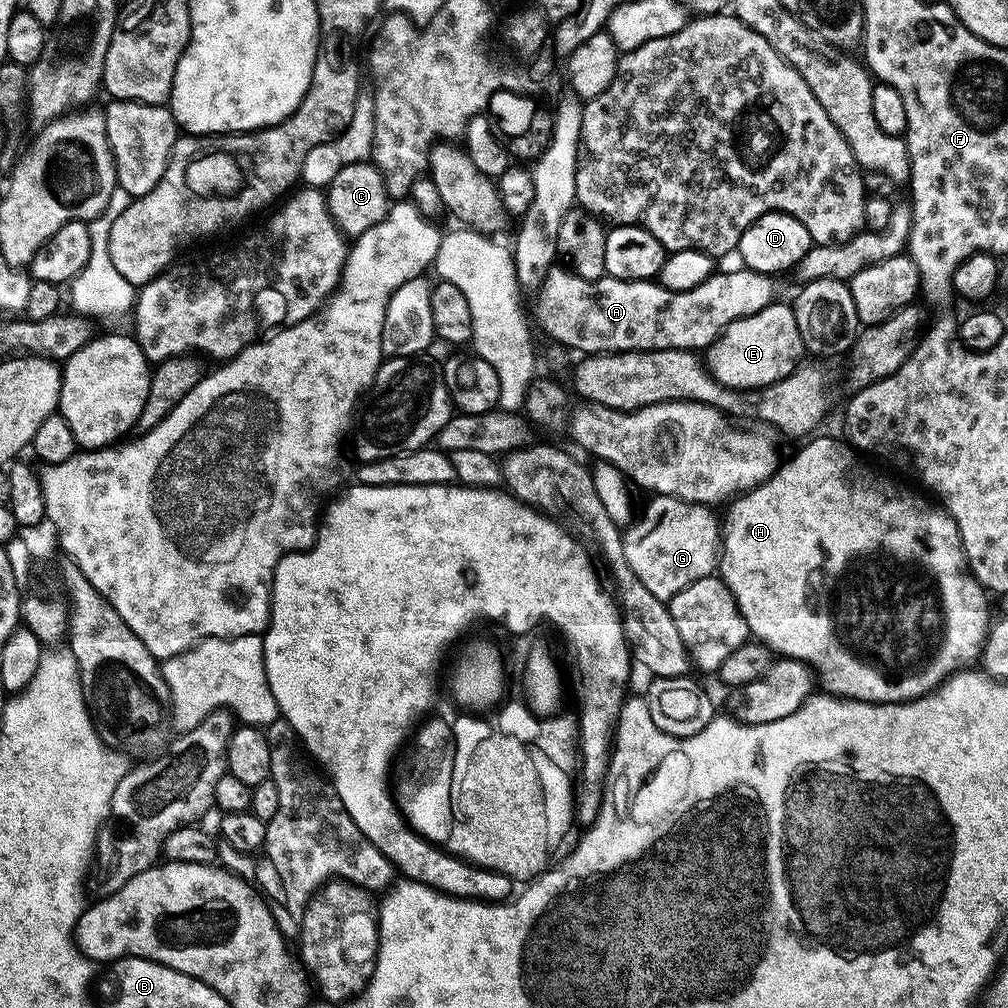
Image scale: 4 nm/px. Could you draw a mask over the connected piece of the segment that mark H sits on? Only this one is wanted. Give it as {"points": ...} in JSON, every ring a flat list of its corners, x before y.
{"points":[[816,434,807,441,808,444,801,450,797,456,792,457,785,465,784,463,777,469,775,475,768,477,766,482,762,482,756,488,751,488,749,492,737,495,735,499,727,505,728,521,723,521,722,524,722,547,720,550,720,558,718,561,718,575,724,584,730,590,730,594,734,594,738,610,742,614,742,618,746,618,748,623,749,633,759,643,765,644,767,648,772,649,773,653,779,654,784,658,795,658,803,660,805,664,813,666,817,671,821,670,826,684,827,691,831,695,841,697,846,700,866,700,872,704,903,704,905,700,916,700,919,696,924,696,927,692,932,692,941,682,947,680,954,672,961,671,971,660,979,661,984,651,984,642,988,639,990,631,990,622,987,621,988,614,986,608,988,606,989,597,986,595,986,589,981,586,968,571,968,559,964,556,964,547,962,546,962,538,958,534,958,526,954,522,954,518,949,512,945,512,943,507,931,504,927,500,927,495,919,496,916,492,907,492,904,488,899,488,892,480,887,480,884,476,879,476,872,468,867,468,864,464,859,464,856,461,858,457,857,449,843,439,835,440,832,436,820,436]]}

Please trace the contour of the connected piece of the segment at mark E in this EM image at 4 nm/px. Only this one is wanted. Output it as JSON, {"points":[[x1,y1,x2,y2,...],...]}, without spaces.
{"points":[[774,302,758,310,758,314,730,322,730,326,726,326,720,337,706,349,708,369,725,388,769,388,800,367,806,356,802,334,792,307,780,303]]}

